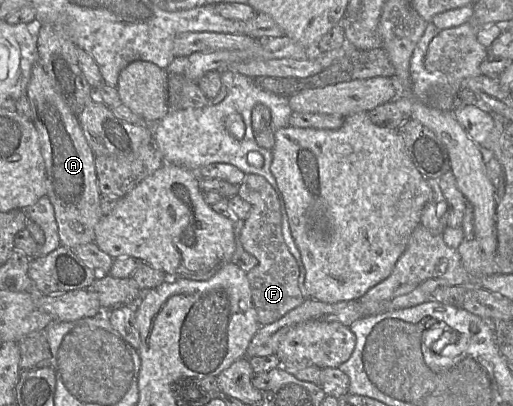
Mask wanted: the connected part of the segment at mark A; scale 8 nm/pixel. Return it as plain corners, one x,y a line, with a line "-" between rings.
40,62
31,73
26,95
32,121
39,135
46,169
47,197
54,208
61,245
71,249
95,241
95,226
103,217
95,154
88,144
78,118
56,91

